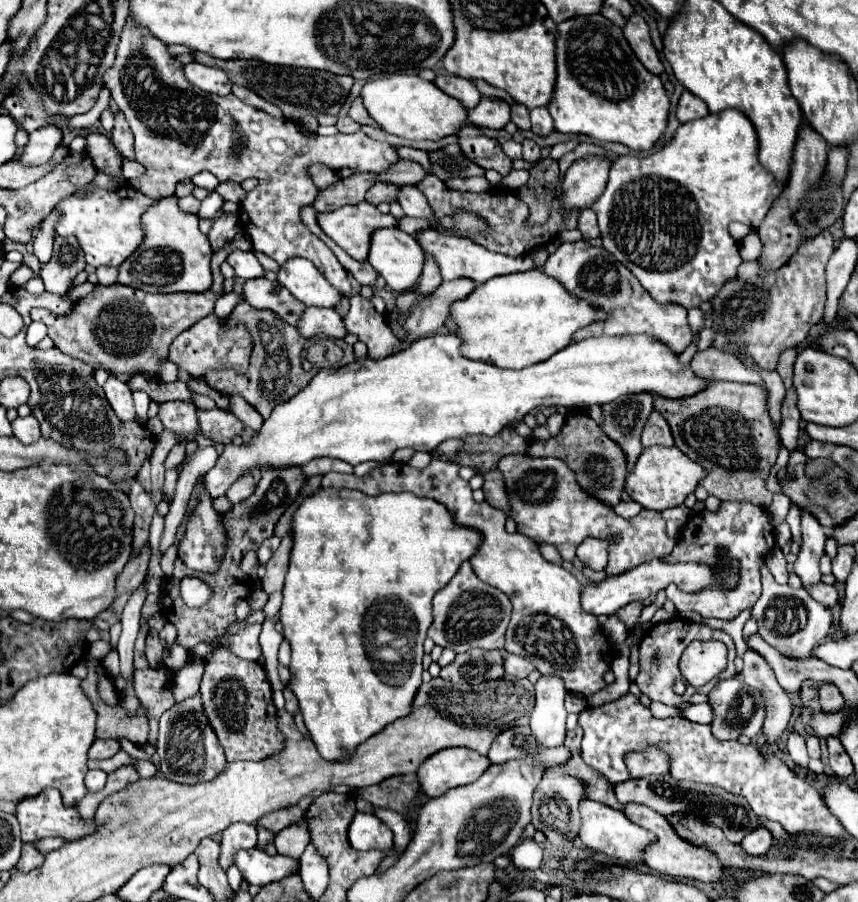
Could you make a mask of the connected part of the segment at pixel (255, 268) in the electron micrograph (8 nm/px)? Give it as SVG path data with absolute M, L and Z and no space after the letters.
M233 251L227 257L227 263L235 269L237 277L241 279L253 279L253 277L265 277L265 269L257 261L257 257L251 251Z

